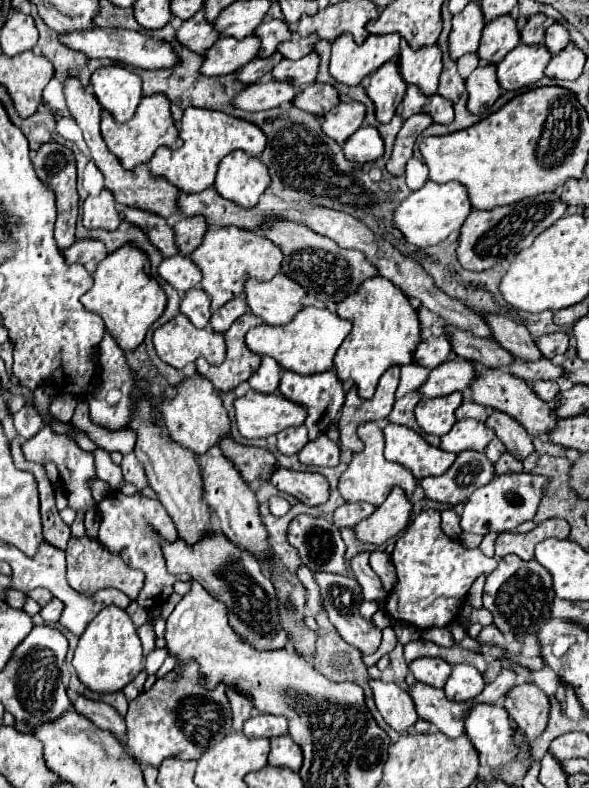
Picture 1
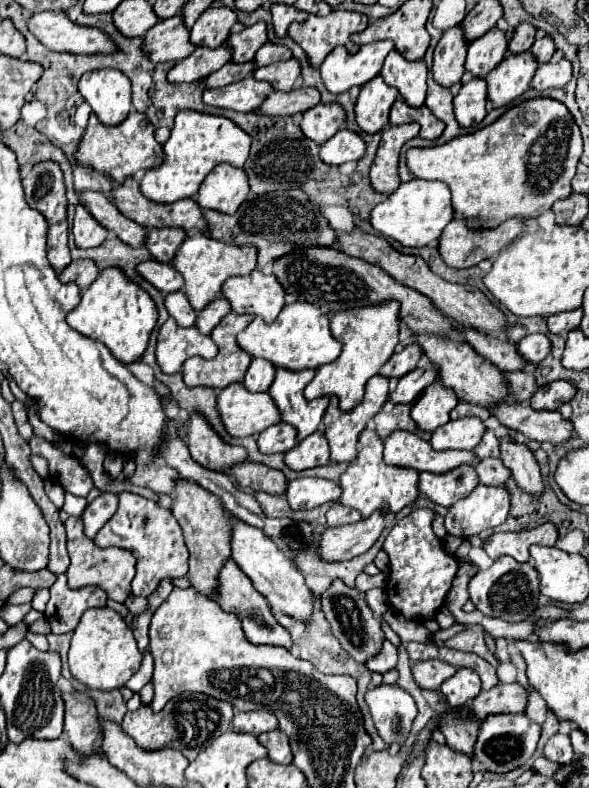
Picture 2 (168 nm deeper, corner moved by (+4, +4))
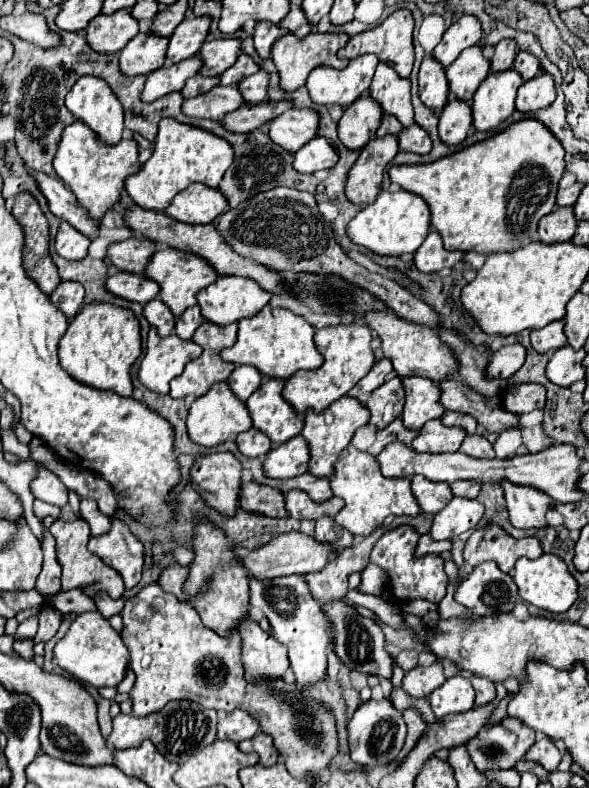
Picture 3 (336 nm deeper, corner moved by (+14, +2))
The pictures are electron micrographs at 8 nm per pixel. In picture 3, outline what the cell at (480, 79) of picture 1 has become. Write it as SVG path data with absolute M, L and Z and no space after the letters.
M450 100L438 116L438 136L448 146L458 146L464 142L468 128L472 126L472 112L466 102Z

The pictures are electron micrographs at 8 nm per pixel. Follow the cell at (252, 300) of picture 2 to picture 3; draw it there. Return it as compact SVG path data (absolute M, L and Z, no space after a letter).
M218 276L214 284L202 288L196 296L204 320L214 324L232 324L240 318L258 314L270 300L254 280L240 276Z

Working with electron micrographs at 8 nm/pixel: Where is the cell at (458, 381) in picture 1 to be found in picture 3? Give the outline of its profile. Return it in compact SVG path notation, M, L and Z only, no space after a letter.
M392 378L376 388L366 400L366 408L370 410L370 424L376 430L386 428L392 420L396 420L404 406L404 388L400 378Z

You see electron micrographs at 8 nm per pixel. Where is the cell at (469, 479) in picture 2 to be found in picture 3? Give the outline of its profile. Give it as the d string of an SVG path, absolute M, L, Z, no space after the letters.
M414 476L412 478L412 492L416 494L416 500L418 500L422 512L436 514L438 510L442 510L452 500L452 492L450 492L448 484L430 482L424 476Z

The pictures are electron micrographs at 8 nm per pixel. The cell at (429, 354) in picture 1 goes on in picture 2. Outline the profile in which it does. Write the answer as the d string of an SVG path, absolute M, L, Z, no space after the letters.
M414 342L414 344L408 344L402 352L396 352L380 370L380 374L388 376L388 378L402 378L404 374L408 374L410 370L414 370L422 358L422 348Z

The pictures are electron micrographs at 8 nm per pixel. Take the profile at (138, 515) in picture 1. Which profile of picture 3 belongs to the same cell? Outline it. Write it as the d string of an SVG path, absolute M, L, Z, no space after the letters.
M112 520L108 534L92 536L88 550L96 554L104 564L114 568L122 578L128 590L132 590L142 576L144 564L144 546L136 540L124 520Z

